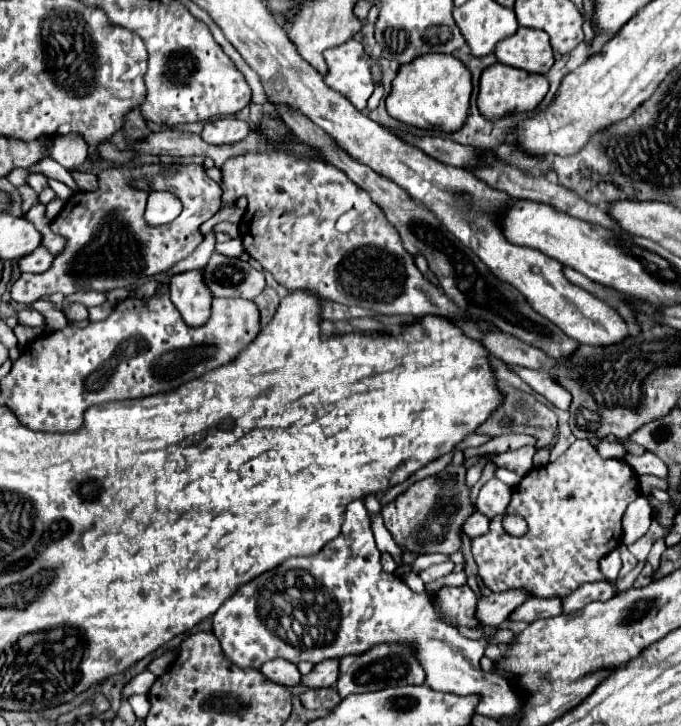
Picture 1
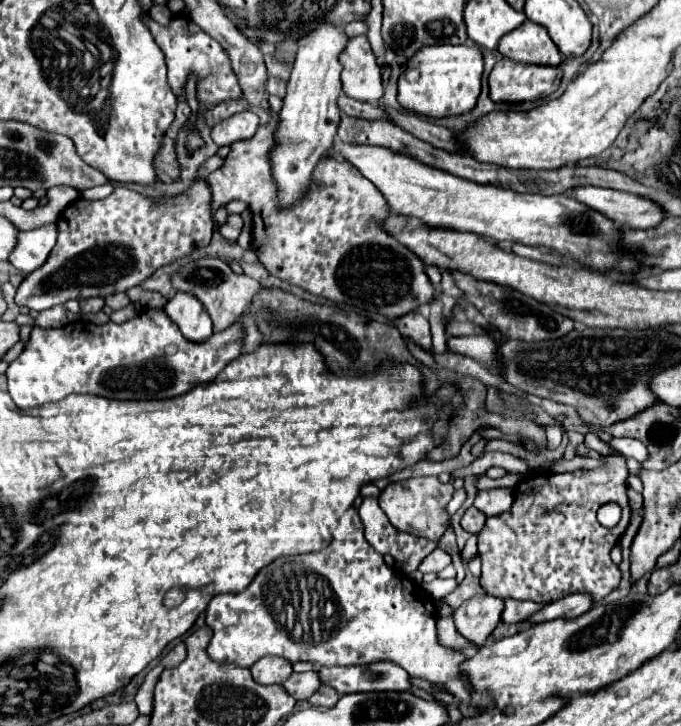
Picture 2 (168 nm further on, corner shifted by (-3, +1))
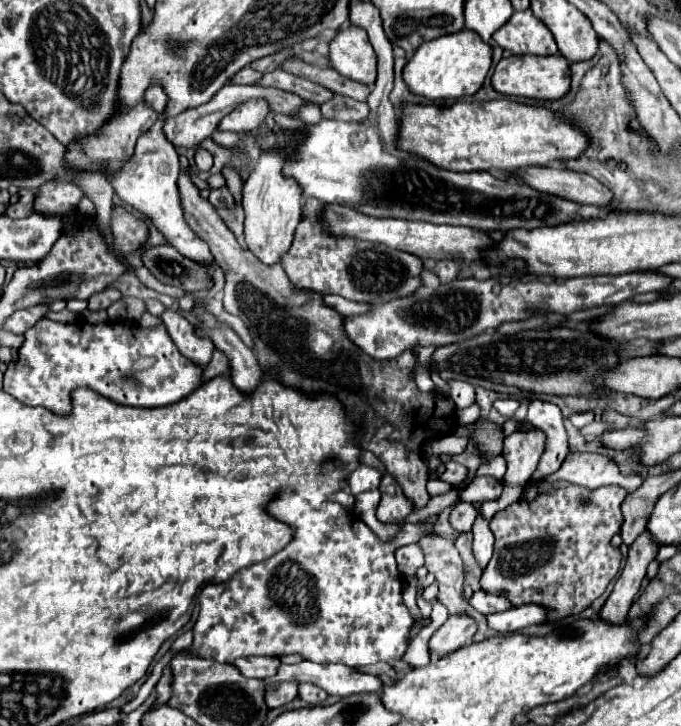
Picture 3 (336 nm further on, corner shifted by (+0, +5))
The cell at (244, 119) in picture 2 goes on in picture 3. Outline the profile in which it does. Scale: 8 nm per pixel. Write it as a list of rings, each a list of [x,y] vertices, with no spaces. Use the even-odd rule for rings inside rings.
[[[261,99],[247,101],[245,105],[239,105],[227,117],[223,117],[217,129],[219,131],[233,131],[233,133],[249,133],[265,121],[265,115],[269,111],[271,111],[269,105],[265,105],[265,101],[261,101]]]

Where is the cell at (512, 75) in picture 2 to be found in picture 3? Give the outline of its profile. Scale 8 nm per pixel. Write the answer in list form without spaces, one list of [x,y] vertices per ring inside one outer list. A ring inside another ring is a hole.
[[[511,55],[503,57],[495,73],[491,77],[491,85],[495,91],[513,97],[529,97],[529,99],[557,99],[569,91],[571,75],[569,63],[563,63],[557,57],[537,57],[537,55]]]

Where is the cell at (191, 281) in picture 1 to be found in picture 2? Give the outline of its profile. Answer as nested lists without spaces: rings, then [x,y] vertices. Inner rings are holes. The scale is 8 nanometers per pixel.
[[[176,293],[164,307],[166,315],[178,325],[188,341],[200,343],[212,335],[212,319],[208,317],[204,305],[196,301],[190,293]]]

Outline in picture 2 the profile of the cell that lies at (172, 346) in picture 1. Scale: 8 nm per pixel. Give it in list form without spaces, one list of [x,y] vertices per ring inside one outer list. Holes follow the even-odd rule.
[[[142,309],[138,317],[122,325],[112,321],[104,325],[94,325],[90,321],[72,321],[56,329],[34,327],[24,351],[6,369],[8,393],[20,409],[32,409],[48,401],[60,401],[70,393],[94,393],[112,399],[170,399],[188,393],[200,383],[212,381],[230,361],[240,355],[242,337],[242,327],[234,323],[226,331],[214,333],[204,343],[192,343],[184,339],[180,329],[176,329],[164,311],[156,309]]]

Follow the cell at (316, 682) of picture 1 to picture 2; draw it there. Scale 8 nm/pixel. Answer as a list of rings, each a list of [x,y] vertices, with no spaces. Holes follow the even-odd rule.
[[[308,671],[308,673],[292,673],[292,677],[288,681],[282,683],[282,687],[296,699],[308,699],[312,693],[316,693],[316,689],[320,687],[320,679],[316,671]]]

